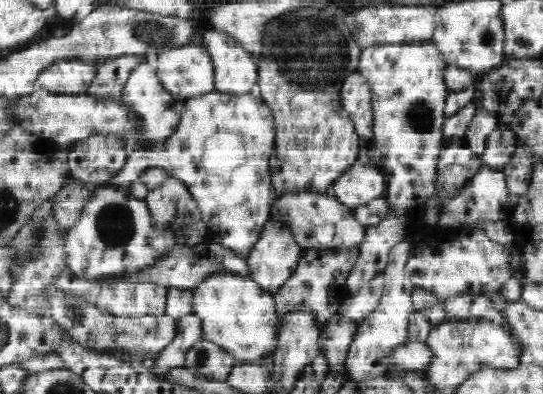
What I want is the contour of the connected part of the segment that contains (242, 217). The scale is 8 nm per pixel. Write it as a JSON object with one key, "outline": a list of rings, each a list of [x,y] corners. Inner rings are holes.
{"outline":[[[214,89],[199,96],[185,99],[179,125],[172,136],[163,142],[151,145],[143,150],[130,150],[128,160],[120,174],[107,184],[124,184],[130,186],[132,180],[140,178],[150,167],[162,167],[168,176],[182,180],[201,211],[202,221],[208,226],[208,240],[236,250],[249,256],[251,246],[255,244],[261,228],[278,199],[277,190],[272,181],[271,158],[276,147],[275,122],[271,108],[250,92],[235,94],[219,92]]]}

